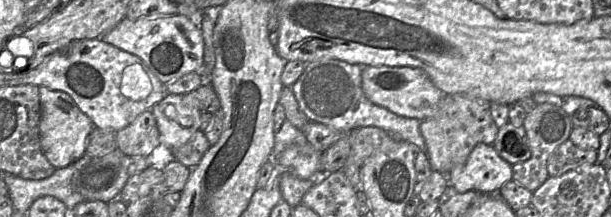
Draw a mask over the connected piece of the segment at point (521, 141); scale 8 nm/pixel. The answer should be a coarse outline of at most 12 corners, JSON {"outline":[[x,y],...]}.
{"outline":[[508,122],[492,145],[511,165],[531,157],[524,126]]}

